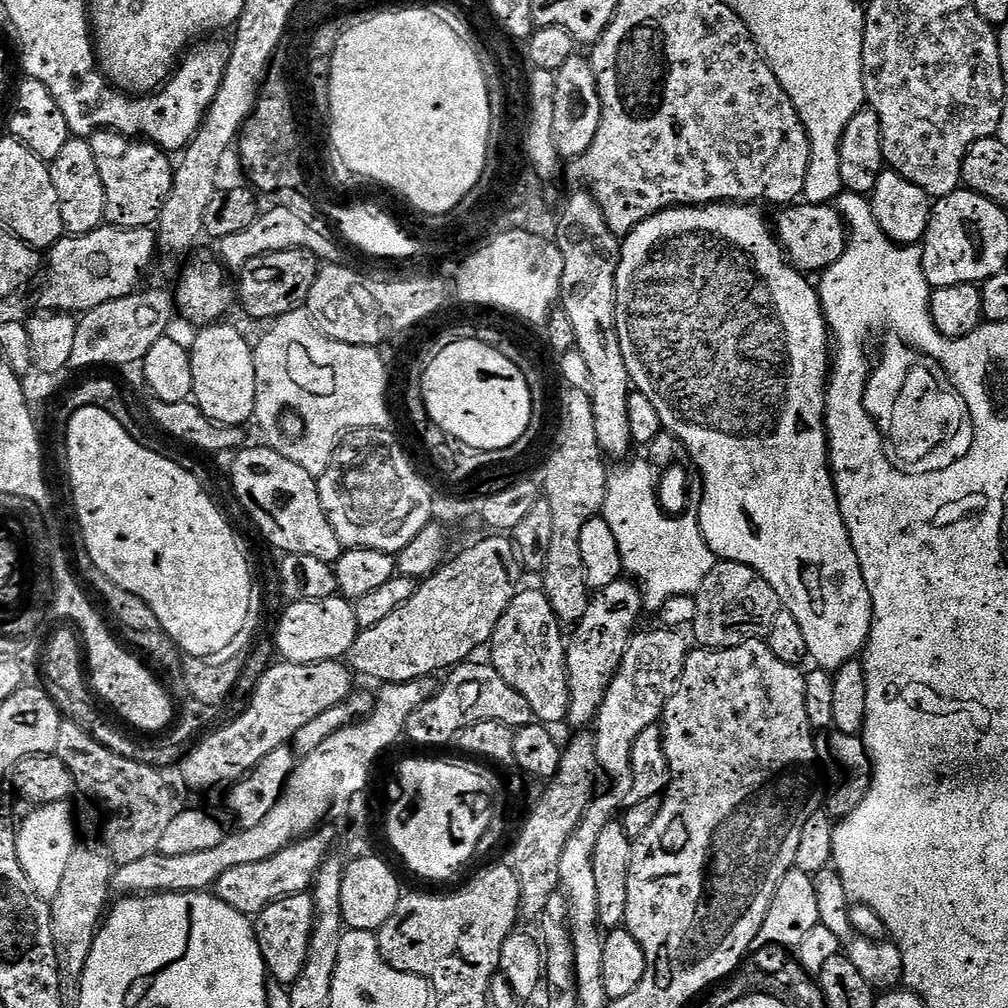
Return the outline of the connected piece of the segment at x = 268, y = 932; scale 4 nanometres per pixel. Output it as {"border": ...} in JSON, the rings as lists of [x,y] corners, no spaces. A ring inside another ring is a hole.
{"border":[[[296,892],[293,896],[283,896],[281,900],[274,901],[267,906],[255,917],[254,927],[260,953],[264,959],[264,967],[267,975],[277,984],[291,986],[302,974],[304,963],[310,950],[310,938],[316,925],[316,902],[308,892]]]}

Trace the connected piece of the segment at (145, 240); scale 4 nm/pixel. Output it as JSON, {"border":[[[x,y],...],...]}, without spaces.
{"border":[[[101,226],[81,236],[69,235],[47,249],[39,307],[49,312],[83,314],[114,298],[131,296],[137,291],[140,275],[151,266],[155,256],[158,256],[158,236],[151,227]]]}

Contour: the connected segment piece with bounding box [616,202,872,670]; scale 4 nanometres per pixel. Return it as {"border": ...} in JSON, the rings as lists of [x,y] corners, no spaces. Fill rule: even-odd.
{"border":[[[721,202],[719,204],[706,204],[703,206],[681,206],[678,208],[667,208],[664,212],[655,212],[650,218],[646,218],[635,228],[628,236],[623,237],[620,246],[620,261],[618,262],[618,274],[616,275],[616,325],[618,326],[618,338],[622,346],[622,358],[626,358],[626,370],[628,371],[629,381],[634,385],[635,391],[646,394],[650,402],[654,402],[654,410],[658,410],[658,418],[662,418],[665,429],[673,432],[685,448],[688,450],[691,463],[696,463],[698,471],[704,475],[704,501],[700,504],[700,516],[698,523],[704,540],[710,546],[710,550],[720,560],[729,560],[750,566],[755,572],[759,572],[770,586],[780,595],[783,607],[793,616],[798,624],[802,626],[803,633],[807,636],[808,655],[813,665],[819,666],[825,670],[837,670],[844,663],[857,659],[863,653],[868,635],[872,633],[872,599],[870,590],[862,578],[862,570],[858,562],[858,554],[852,545],[852,538],[848,533],[848,526],[842,516],[840,509],[840,499],[836,493],[836,480],[832,476],[832,466],[830,463],[830,449],[828,447],[828,437],[830,429],[826,419],[828,415],[828,390],[830,387],[830,320],[824,315],[824,305],[820,303],[820,293],[817,285],[812,284],[805,273],[800,272],[793,264],[788,263],[788,257],[784,255],[784,249],[780,247],[780,241],[777,233],[768,225],[768,220],[759,212],[759,207],[751,203],[737,204],[735,202]]]}

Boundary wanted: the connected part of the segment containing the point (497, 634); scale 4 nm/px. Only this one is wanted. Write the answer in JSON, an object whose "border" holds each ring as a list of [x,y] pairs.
{"border":[[[517,591],[506,614],[498,622],[490,641],[493,668],[518,690],[528,702],[537,721],[548,726],[564,724],[571,705],[571,686],[568,684],[566,632],[554,614],[546,594]]]}

